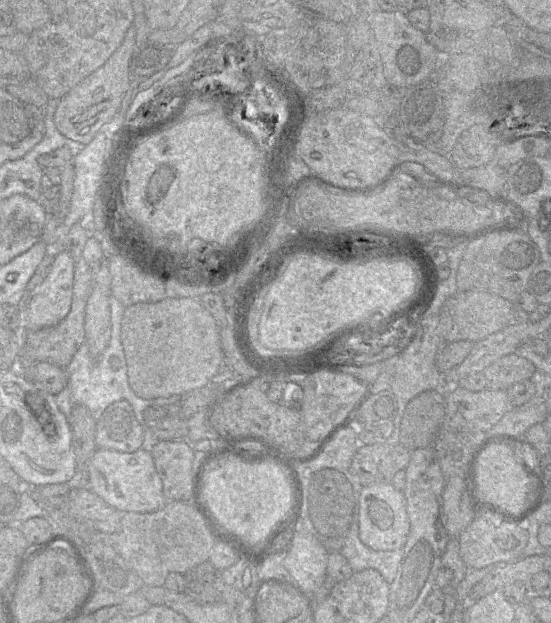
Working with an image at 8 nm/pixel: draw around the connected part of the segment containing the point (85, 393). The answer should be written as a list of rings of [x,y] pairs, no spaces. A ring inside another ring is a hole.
[[[111,295],[111,338],[107,348],[99,357],[92,357],[89,352],[88,345],[83,342],[70,364],[66,368],[68,375],[67,388],[69,389],[70,398],[73,404],[82,404],[87,407],[90,414],[97,422],[105,409],[114,402],[126,400],[133,408],[137,422],[143,427],[146,427],[143,412],[146,408],[151,406],[169,406],[179,401],[181,395],[172,395],[169,397],[160,397],[155,399],[143,399],[138,397],[131,389],[128,382],[127,362],[121,341],[122,319],[126,307],[115,297]],[[111,357],[118,357],[121,360],[121,366],[114,368],[110,364]]]

